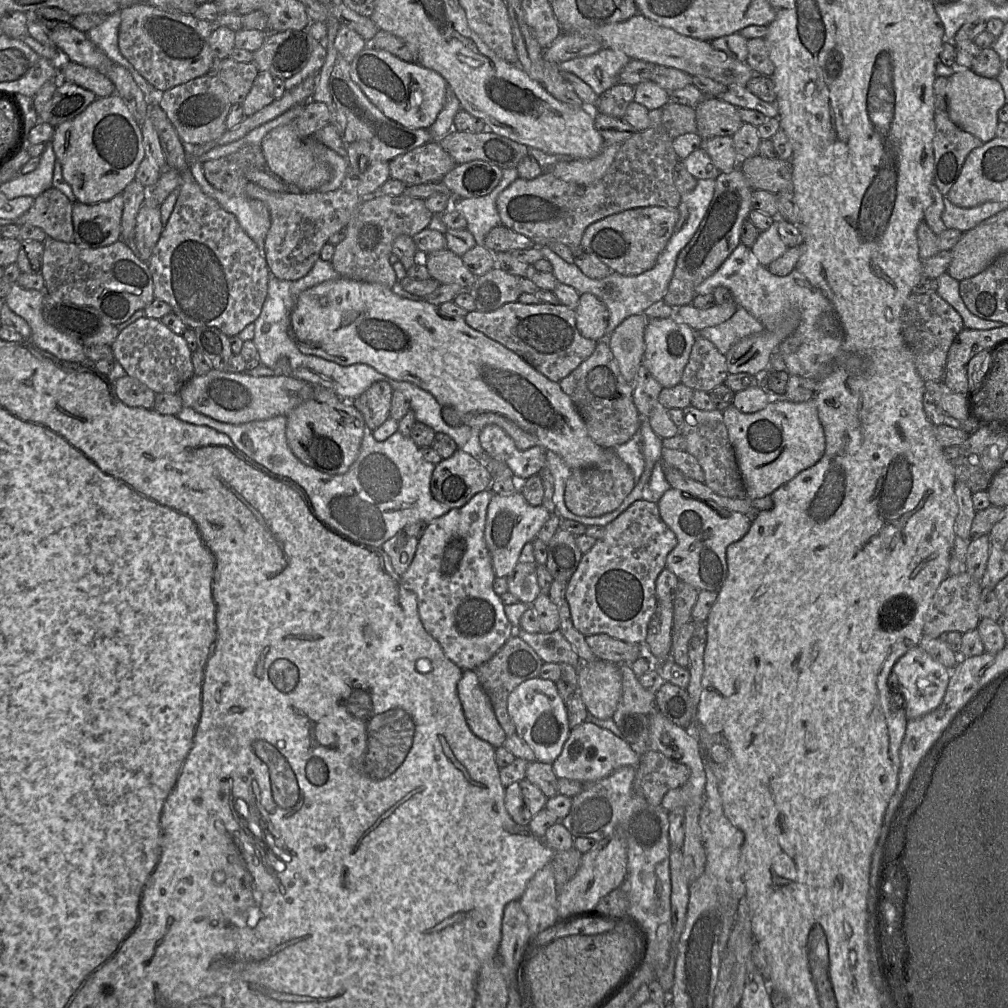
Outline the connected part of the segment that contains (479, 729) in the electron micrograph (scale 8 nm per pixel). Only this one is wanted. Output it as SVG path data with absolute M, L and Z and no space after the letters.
M463 670L457 683L457 694L471 731L494 748L502 746L506 734L474 670Z

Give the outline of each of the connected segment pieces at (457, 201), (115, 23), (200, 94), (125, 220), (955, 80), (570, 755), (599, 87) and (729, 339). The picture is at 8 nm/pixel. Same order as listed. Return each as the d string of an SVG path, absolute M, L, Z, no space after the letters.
M516 168L502 169L502 171L500 183L490 194L477 198L453 198L450 209L464 215L467 221L466 229L473 235L477 245L484 246L485 237L490 230L502 224L496 205L497 198L519 178Z
M121 12L110 14L101 24L86 32L92 43L114 63L125 67L129 72L133 65L121 54L118 45Z
M207 73L159 93L158 105L165 111L179 138L186 146L216 140L228 130L226 118L232 104L217 74Z
M136 179L130 182L122 191L124 200L121 217L121 239L134 252L134 237L136 217L145 201L145 188Z
M958 68L948 79L947 113L952 122L983 143L995 138L998 111L1006 104L1004 91L998 80L979 76L967 68Z
M584 721L571 729L569 737L565 741L560 755L552 763L552 767L558 778L572 779L586 784L605 778L623 766L637 768L640 761L641 756L622 737L616 736L610 730Z
M602 49L590 56L578 57L558 64L560 72L570 72L600 96L611 87L620 84L619 74L632 60L620 50Z
M738 307L734 315L727 321L707 327L696 332L696 336L711 341L721 354L726 354L730 348L741 339L760 333L764 326L754 316L742 307Z

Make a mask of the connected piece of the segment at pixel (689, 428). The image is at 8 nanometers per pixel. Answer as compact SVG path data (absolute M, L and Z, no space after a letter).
M692 405L683 409L681 434L687 442L686 451L699 462L705 476L704 483L715 493L730 498L745 498L746 490L738 467L734 448L729 440L722 411L699 410Z

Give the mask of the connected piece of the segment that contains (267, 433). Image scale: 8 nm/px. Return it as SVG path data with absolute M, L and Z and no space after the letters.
M184 406L176 417L226 434L235 447L253 462L298 485L307 495L320 521L356 541L381 547L407 524L419 521L429 523L450 510L431 494L430 480L435 464L424 460L417 445L399 431L379 442L367 430L359 453L348 471L328 475L303 464L291 452L286 439L286 416L232 424Z

